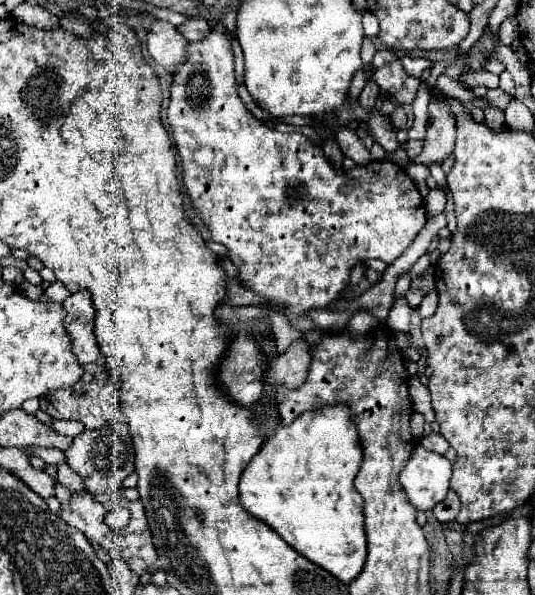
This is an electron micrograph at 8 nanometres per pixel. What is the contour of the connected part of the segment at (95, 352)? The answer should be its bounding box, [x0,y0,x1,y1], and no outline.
[63,290,105,364]

